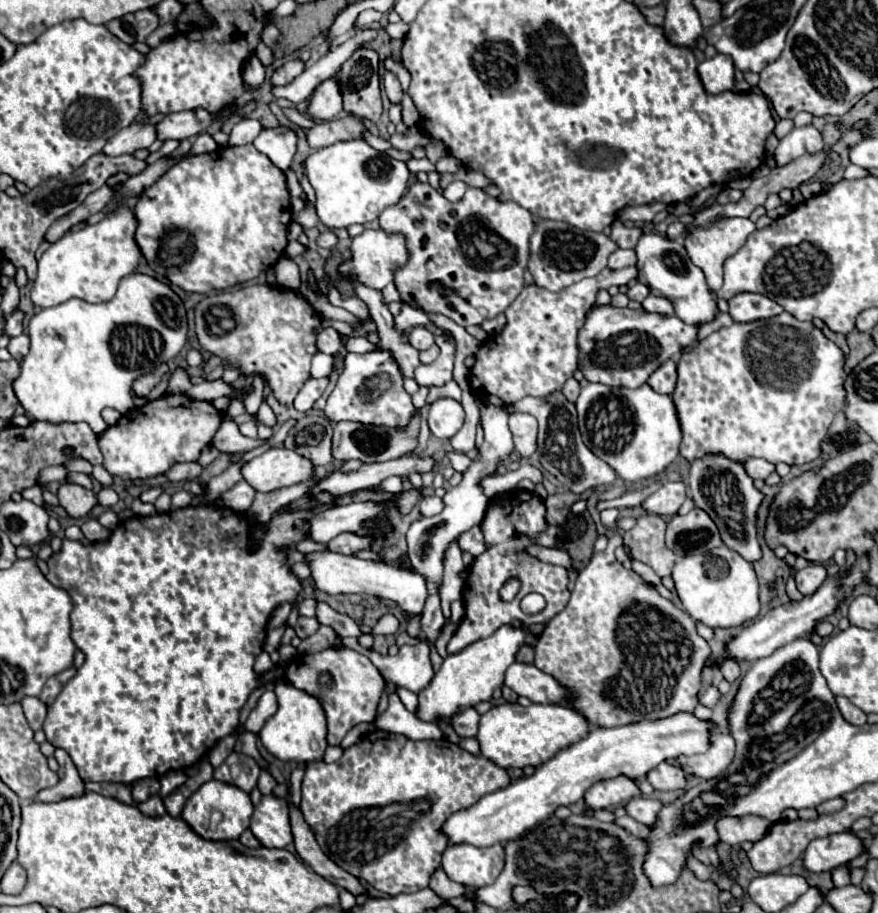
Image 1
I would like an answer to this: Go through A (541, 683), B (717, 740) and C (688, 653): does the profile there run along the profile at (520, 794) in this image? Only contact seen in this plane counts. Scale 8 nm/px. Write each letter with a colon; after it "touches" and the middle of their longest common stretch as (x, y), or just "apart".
A: apart
B: touches (696, 754)
C: touches (643, 719)

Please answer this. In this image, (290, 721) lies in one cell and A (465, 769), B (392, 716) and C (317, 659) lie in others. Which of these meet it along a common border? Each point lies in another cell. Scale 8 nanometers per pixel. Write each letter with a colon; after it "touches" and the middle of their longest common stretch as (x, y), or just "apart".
A: touches (312, 761)
B: apart
C: touches (318, 701)

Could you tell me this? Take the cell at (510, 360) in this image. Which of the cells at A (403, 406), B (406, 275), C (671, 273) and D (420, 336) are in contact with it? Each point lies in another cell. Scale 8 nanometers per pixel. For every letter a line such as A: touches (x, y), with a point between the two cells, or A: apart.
A: apart
B: touches (514, 298)
C: touches (637, 271)
D: apart

